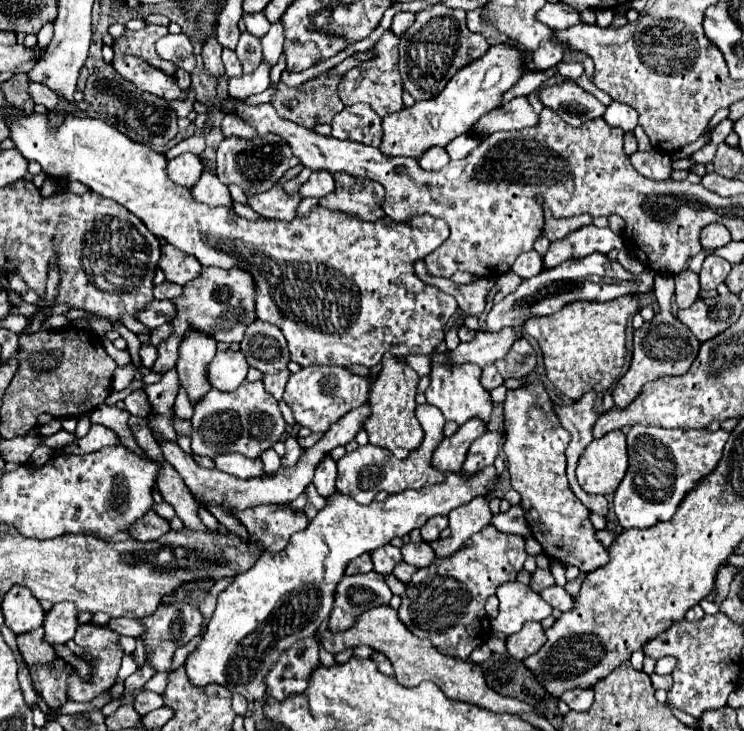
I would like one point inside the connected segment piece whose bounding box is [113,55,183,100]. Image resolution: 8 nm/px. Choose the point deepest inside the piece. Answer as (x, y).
(137, 71)

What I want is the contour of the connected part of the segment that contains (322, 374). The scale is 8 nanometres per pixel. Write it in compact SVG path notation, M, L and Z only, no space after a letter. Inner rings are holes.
M309 366L289 376L283 400L289 404L295 422L317 434L317 432L325 432L333 422L337 422L349 410L361 406L367 400L367 392L369 392L367 378L353 374L349 368Z

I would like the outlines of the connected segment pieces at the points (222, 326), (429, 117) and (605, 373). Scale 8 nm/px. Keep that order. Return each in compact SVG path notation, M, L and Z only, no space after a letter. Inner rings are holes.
M203 268L197 280L191 280L191 284L183 286L183 294L173 298L175 304L175 320L171 320L173 332L169 338L165 338L159 346L159 358L153 364L153 372L165 374L167 370L175 368L179 340L183 340L183 334L187 334L187 328L195 328L199 332L207 332L207 336L215 336L217 342L233 344L241 342L245 328L255 320L255 282L253 278L239 270L221 270L221 268Z
M491 46L481 60L471 62L463 70L459 70L443 92L427 102L415 102L413 108L403 108L391 116L383 118L383 144L379 150L385 156L407 156L419 158L427 148L441 146L445 148L453 138L471 130L471 124L483 116L483 112L491 112L501 104L501 96L523 76L523 56L517 48L511 46Z
M633 296L615 298L611 302L583 300L583 302L571 302L551 316L531 318L523 324L523 328L527 330L529 336L533 336L539 342L539 348L543 352L545 372L551 384L559 388L567 398L579 400L589 390L595 390L597 394L605 394L611 388L611 384L617 382L617 378L621 376L621 368L625 362L625 328L627 328L627 320L637 310L639 310L639 304L637 304L637 298Z

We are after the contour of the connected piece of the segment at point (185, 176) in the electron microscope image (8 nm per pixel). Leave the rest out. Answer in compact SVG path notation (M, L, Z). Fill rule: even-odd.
M181 154L173 160L169 160L167 164L167 174L169 178L179 184L179 186L185 186L185 188L193 188L195 182L199 180L203 172L203 162L197 154Z

